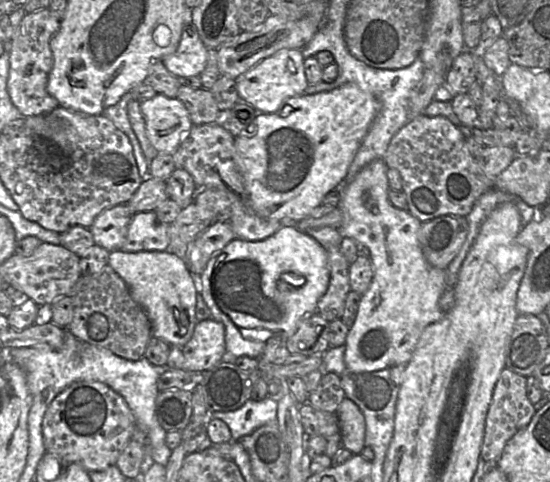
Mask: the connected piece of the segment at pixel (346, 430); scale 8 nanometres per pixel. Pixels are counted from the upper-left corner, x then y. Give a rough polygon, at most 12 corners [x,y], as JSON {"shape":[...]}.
{"shape":[[346,397],[338,417],[343,448],[359,455],[365,419]]}

